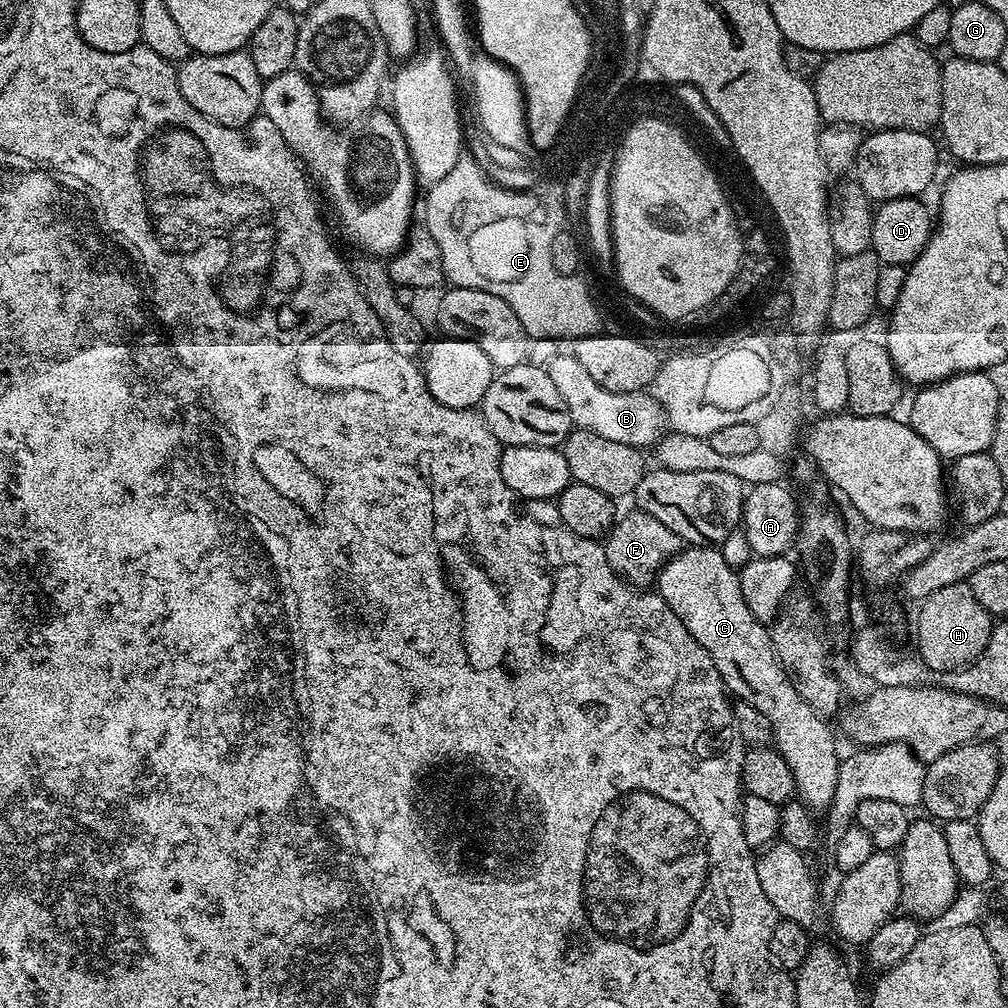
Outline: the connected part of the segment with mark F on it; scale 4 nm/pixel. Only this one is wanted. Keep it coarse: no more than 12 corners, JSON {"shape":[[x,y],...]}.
{"shape":[[640,509],[604,540],[607,564],[649,587],[682,548],[668,526]]}

